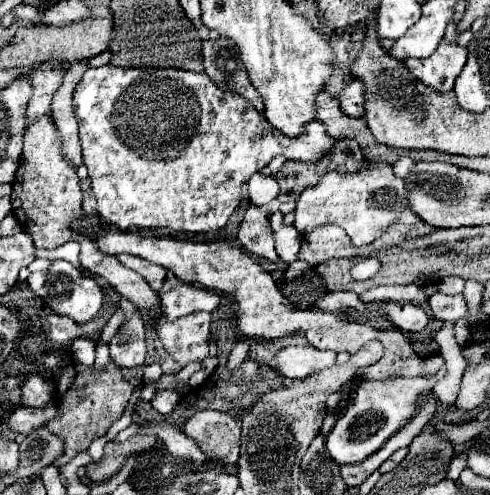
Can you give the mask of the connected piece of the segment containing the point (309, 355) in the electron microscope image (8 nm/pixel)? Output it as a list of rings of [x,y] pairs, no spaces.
[[[288,346],[278,350],[270,364],[286,378],[306,378],[316,370],[330,368],[334,360],[336,354],[330,350],[318,350],[314,346]]]

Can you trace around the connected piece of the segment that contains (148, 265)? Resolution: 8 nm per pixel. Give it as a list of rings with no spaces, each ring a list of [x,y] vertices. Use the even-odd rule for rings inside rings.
[[[118,254],[116,258],[118,258],[126,268],[130,268],[130,270],[142,274],[144,280],[150,284],[152,290],[158,292],[158,290],[162,288],[162,282],[164,282],[164,278],[166,278],[166,270],[164,270],[162,266],[152,264],[152,262],[144,260],[144,258],[132,256],[132,254]]]

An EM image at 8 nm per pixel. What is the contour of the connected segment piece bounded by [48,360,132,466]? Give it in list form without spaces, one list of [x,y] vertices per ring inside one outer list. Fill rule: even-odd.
[[[110,360],[102,372],[94,370],[94,366],[82,366],[78,362],[68,364],[62,368],[60,378],[58,378],[58,416],[50,420],[48,428],[50,432],[58,434],[66,442],[64,454],[58,458],[58,466],[70,462],[78,452],[88,448],[88,444],[104,436],[106,430],[122,416],[126,402],[130,400],[132,394],[132,384],[122,378],[120,368]],[[78,388],[86,388],[86,396],[80,398],[76,392]]]

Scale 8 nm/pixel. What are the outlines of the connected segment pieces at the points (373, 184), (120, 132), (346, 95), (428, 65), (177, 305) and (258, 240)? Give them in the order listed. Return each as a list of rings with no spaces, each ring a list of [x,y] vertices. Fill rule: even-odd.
[[[364,160],[358,172],[340,174],[338,170],[332,170],[326,172],[316,186],[306,188],[296,200],[294,226],[300,234],[308,234],[314,226],[338,224],[348,232],[354,246],[364,246],[374,242],[384,228],[394,224],[406,206],[404,180],[394,174],[392,164]]]
[[[100,66],[100,68],[88,68],[78,86],[74,88],[74,114],[80,124],[80,140],[82,140],[82,156],[84,164],[88,168],[88,176],[92,180],[92,190],[98,200],[98,214],[102,222],[112,224],[120,230],[132,230],[132,228],[170,228],[176,232],[214,232],[224,228],[228,218],[234,214],[234,210],[240,204],[240,192],[242,184],[258,170],[268,166],[268,162],[282,154],[288,160],[302,160],[302,162],[314,162],[322,158],[332,146],[334,138],[330,138],[322,124],[316,120],[306,124],[306,132],[302,136],[282,136],[276,128],[270,126],[270,122],[242,96],[234,92],[224,92],[216,88],[216,84],[206,74],[196,74],[188,70],[176,70],[176,68],[118,68],[118,66]]]
[[[358,78],[346,82],[342,94],[338,96],[338,102],[342,106],[342,112],[352,118],[360,118],[364,114],[364,84]]]
[[[442,40],[438,44],[436,52],[428,58],[408,58],[404,64],[410,68],[410,72],[422,80],[424,84],[432,86],[436,92],[450,92],[454,86],[456,76],[462,72],[466,64],[468,50],[460,44],[452,44],[448,40]]]
[[[180,284],[162,296],[162,308],[164,316],[168,320],[176,320],[194,312],[212,312],[220,304],[220,294],[206,290],[206,288],[196,288],[190,284]]]
[[[254,204],[248,206],[244,220],[240,224],[238,240],[246,250],[258,256],[264,256],[272,262],[280,260],[274,250],[274,232],[272,232],[272,226],[268,222],[268,214],[264,208],[258,208]]]

